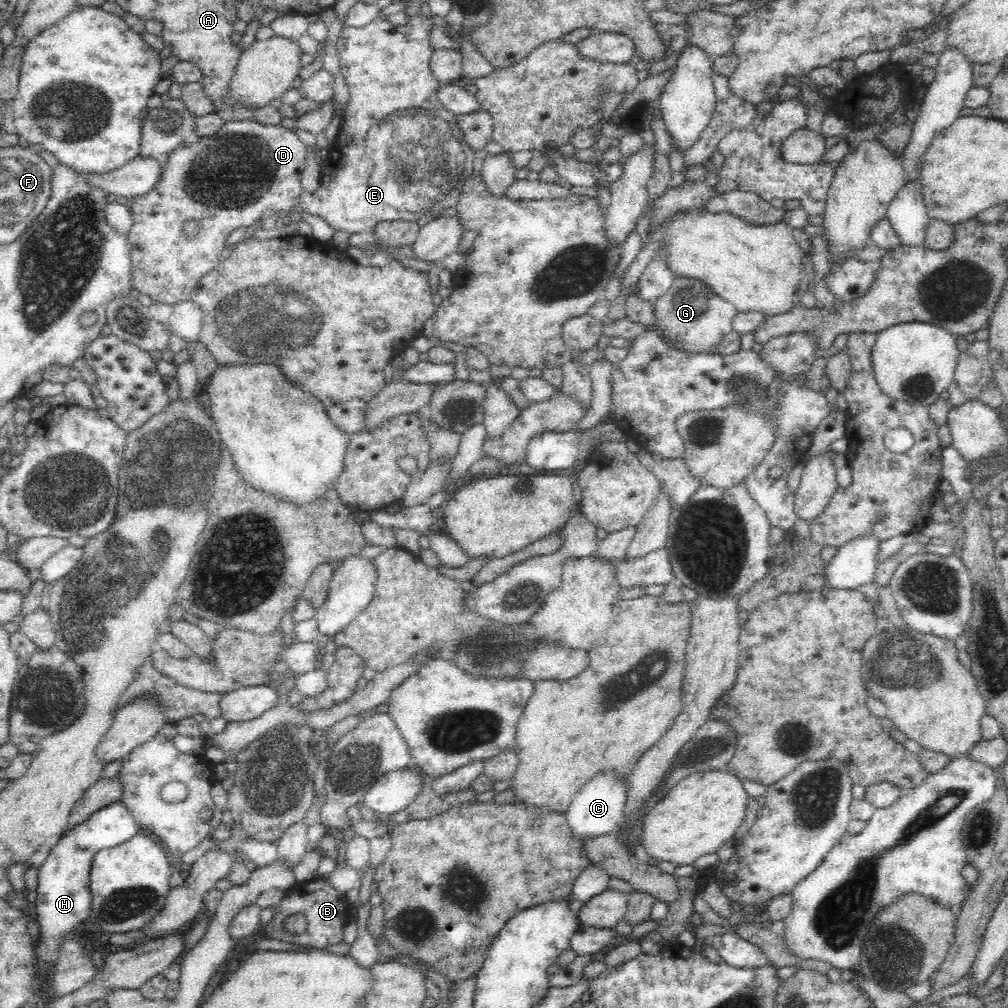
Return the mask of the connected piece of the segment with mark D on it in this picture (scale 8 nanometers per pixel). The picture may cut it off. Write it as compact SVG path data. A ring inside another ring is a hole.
M224 121L224 124L210 136L193 137L188 142L183 143L174 148L172 152L167 156L167 162L162 167L162 172L158 178L158 182L146 192L146 194L140 194L134 198L134 203L129 208L131 217L134 224L131 226L129 233L127 234L128 241L131 244L131 265L132 265L132 288L137 288L140 293L148 295L154 303L165 303L174 305L179 301L191 300L192 292L198 283L198 280L208 272L218 267L220 262L220 252L228 247L226 239L229 234L240 227L247 227L252 230L256 227L258 218L263 215L275 215L276 213L287 213L294 211L294 213L300 213L304 221L306 221L313 228L313 237L321 240L322 242L332 242L332 236L334 236L335 230L319 216L304 212L300 207L300 197L303 194L302 184L300 183L300 176L306 168L306 146L298 139L294 130L286 129L283 125L265 125L256 121ZM189 219L197 220L199 224L199 231L196 236L186 236L182 233L182 224Z

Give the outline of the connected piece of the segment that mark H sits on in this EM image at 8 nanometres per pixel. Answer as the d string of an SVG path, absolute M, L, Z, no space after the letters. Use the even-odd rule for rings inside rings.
M118 800L104 806L94 812L86 821L75 825L72 829L66 828L63 834L52 840L52 848L44 862L38 866L38 879L36 888L35 913L36 922L39 928L39 937L34 941L32 951L34 951L34 965L36 965L36 974L32 982L32 996L43 999L40 1007L44 1004L48 992L52 990L53 974L55 973L55 964L57 963L57 952L63 938L70 935L75 928L84 923L89 918L92 908L92 894L90 889L89 872L93 863L94 855L105 848L122 844L140 833L138 822L130 813L130 809Z

